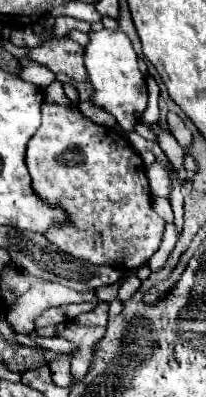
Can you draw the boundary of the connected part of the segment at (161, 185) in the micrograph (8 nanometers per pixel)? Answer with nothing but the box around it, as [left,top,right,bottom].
[145,162,169,198]

